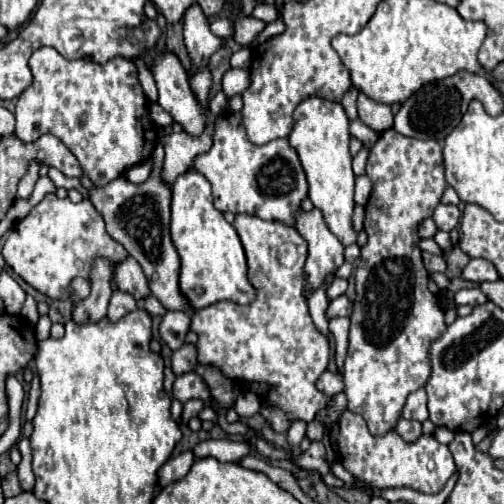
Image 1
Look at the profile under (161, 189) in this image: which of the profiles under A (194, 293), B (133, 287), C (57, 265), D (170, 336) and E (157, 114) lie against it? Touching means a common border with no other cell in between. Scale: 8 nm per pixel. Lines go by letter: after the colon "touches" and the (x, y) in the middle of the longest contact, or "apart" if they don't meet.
A: touches (177, 252)
B: touches (143, 271)
C: touches (105, 227)
D: touches (180, 310)
E: apart

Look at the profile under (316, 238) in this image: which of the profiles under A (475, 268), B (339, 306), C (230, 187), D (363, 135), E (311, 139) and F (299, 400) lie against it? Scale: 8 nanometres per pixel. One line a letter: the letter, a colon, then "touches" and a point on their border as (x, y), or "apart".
A: apart
B: apart
C: touches (295, 217)
D: apart
E: touches (329, 228)
F: touches (305, 259)

